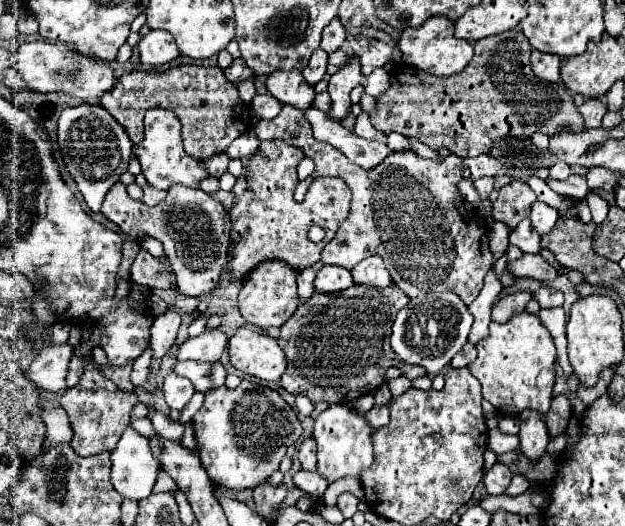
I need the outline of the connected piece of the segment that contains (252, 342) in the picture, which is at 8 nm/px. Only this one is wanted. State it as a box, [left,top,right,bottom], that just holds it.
[229,327,285,381]

